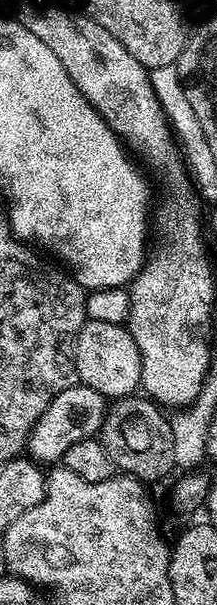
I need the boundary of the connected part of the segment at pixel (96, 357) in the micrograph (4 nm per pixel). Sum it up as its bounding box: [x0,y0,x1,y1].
[73,319,141,398]

